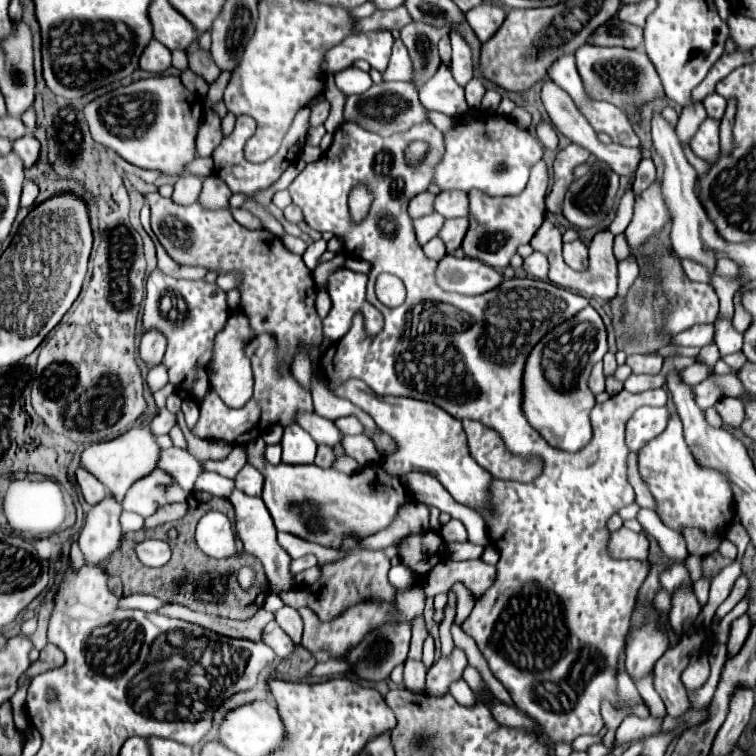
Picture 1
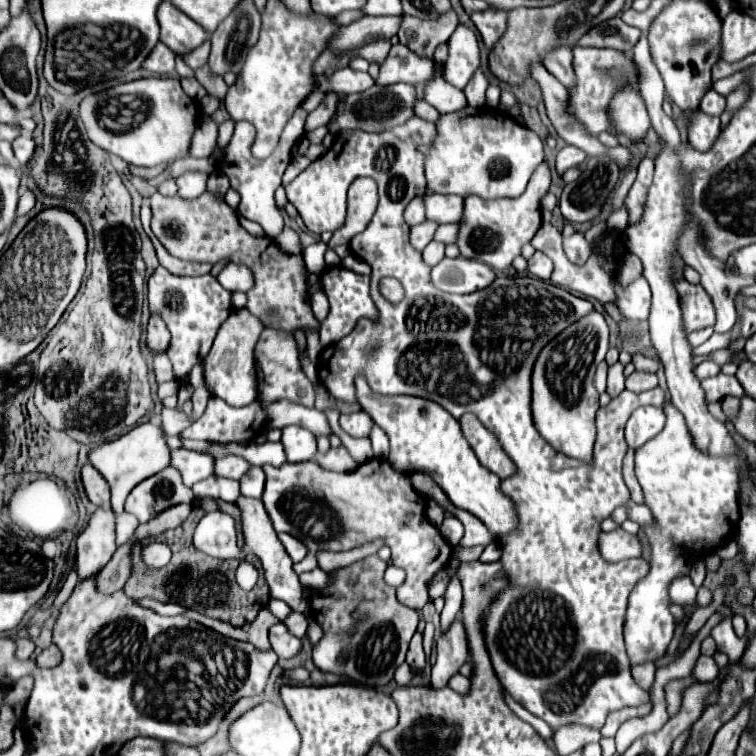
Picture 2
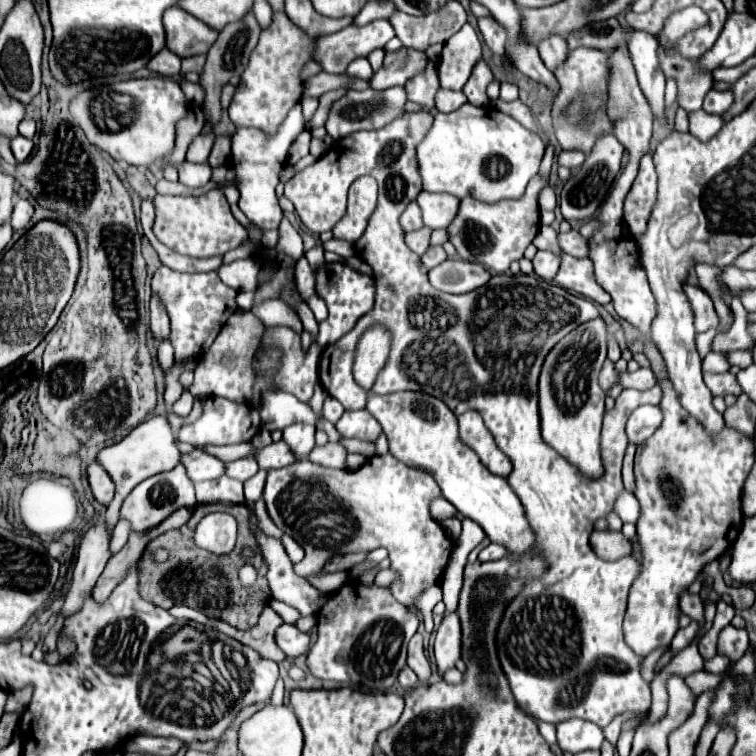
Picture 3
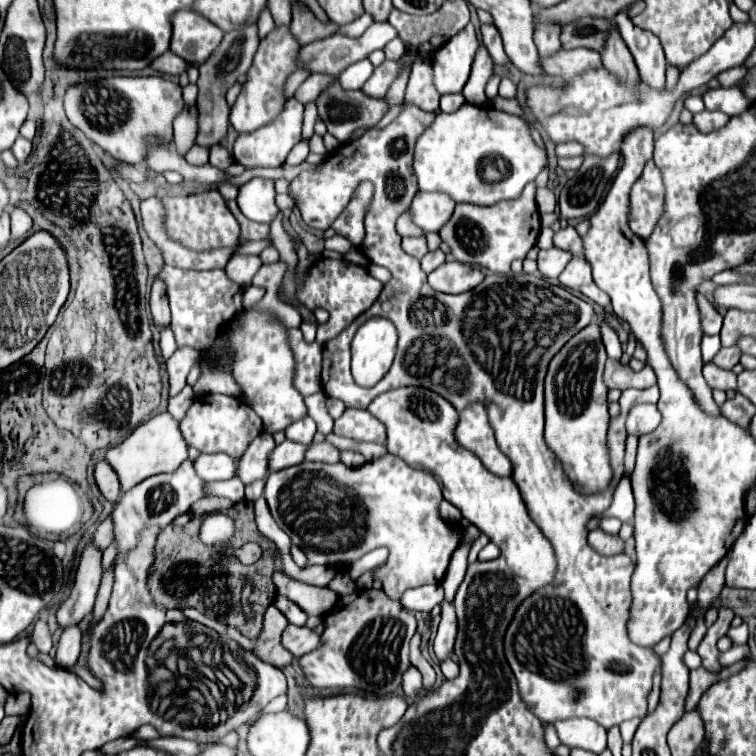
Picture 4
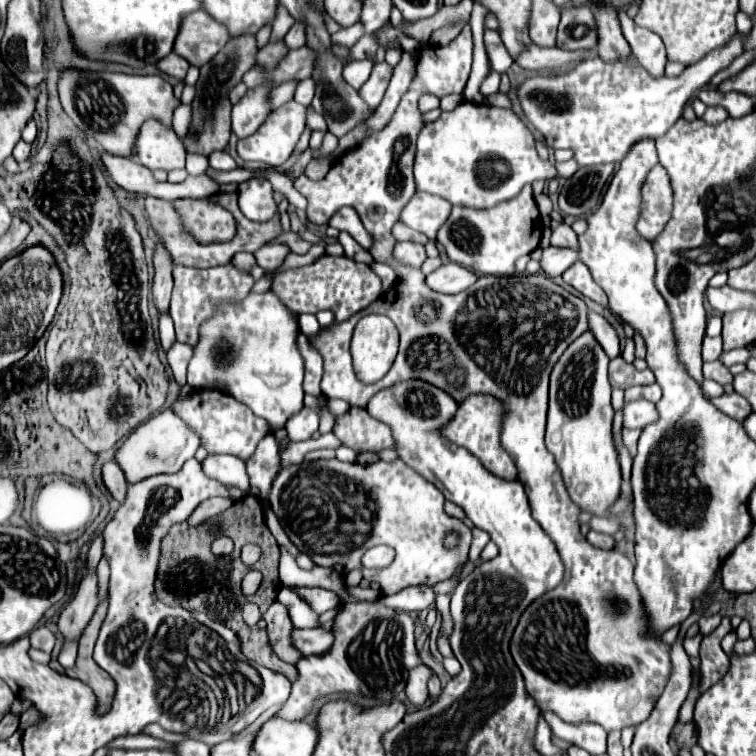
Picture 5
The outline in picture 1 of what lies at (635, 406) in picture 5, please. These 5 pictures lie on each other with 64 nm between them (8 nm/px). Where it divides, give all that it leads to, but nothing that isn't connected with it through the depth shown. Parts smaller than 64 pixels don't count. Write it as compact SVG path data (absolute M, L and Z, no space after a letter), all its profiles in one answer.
M644 406L636 410L626 424L626 446L632 452L638 452L666 428L668 418L670 418L670 410L666 406L660 408Z

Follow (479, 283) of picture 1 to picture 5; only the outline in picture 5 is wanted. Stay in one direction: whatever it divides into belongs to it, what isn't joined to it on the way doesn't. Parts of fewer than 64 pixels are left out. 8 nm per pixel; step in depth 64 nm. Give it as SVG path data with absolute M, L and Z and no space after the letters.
M448 262L442 264L438 270L434 270L432 274L426 276L426 284L442 294L458 294L466 288L470 288L474 282L478 280L478 274L474 274L472 270L456 264L456 262Z

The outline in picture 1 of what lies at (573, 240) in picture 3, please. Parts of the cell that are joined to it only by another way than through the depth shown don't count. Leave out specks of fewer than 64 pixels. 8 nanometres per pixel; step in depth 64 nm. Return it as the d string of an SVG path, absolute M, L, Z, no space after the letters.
M574 240L564 244L564 262L572 268L572 270L586 270L588 268L588 248L584 242Z

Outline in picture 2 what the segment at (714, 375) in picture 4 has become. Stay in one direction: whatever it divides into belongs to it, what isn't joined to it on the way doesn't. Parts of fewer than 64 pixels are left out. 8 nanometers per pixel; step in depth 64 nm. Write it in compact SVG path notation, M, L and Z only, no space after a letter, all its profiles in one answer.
M718 374L718 376L712 376L712 378L706 378L700 382L704 394L706 394L706 402L718 402L722 400L724 396L736 396L736 398L742 398L746 396L744 388L740 386L740 382L736 380L736 376L724 376L724 374Z

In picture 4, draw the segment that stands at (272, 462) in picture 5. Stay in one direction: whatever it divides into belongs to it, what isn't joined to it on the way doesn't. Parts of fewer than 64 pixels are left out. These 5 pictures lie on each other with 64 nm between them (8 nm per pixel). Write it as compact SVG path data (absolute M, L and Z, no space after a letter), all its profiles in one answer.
M262 432L260 436L256 436L250 444L250 448L244 452L244 456L238 460L238 468L236 468L236 476L244 482L250 484L254 480L266 478L268 476L268 454L274 448L274 438L268 432Z

